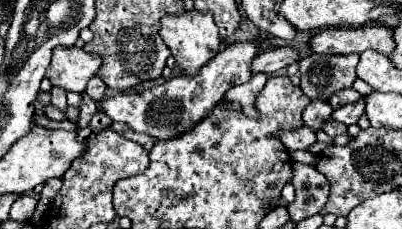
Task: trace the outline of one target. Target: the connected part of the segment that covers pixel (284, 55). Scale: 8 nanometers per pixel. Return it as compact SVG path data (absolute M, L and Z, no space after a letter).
M275 48L275 50L267 50L263 54L257 54L253 64L251 64L251 72L257 74L257 72L263 72L263 74L275 74L277 70L283 70L287 68L289 64L297 62L299 56L293 48Z

